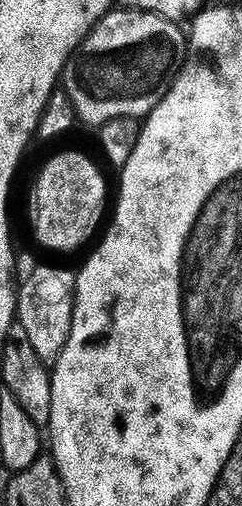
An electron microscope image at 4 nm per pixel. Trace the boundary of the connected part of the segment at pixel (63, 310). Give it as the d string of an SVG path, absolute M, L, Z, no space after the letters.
M44 265L36 269L24 285L19 286L16 302L16 316L22 331L34 346L34 355L43 365L52 367L62 355L66 343L70 339L70 327L74 319L76 306L76 273L68 269L55 269L52 265Z

